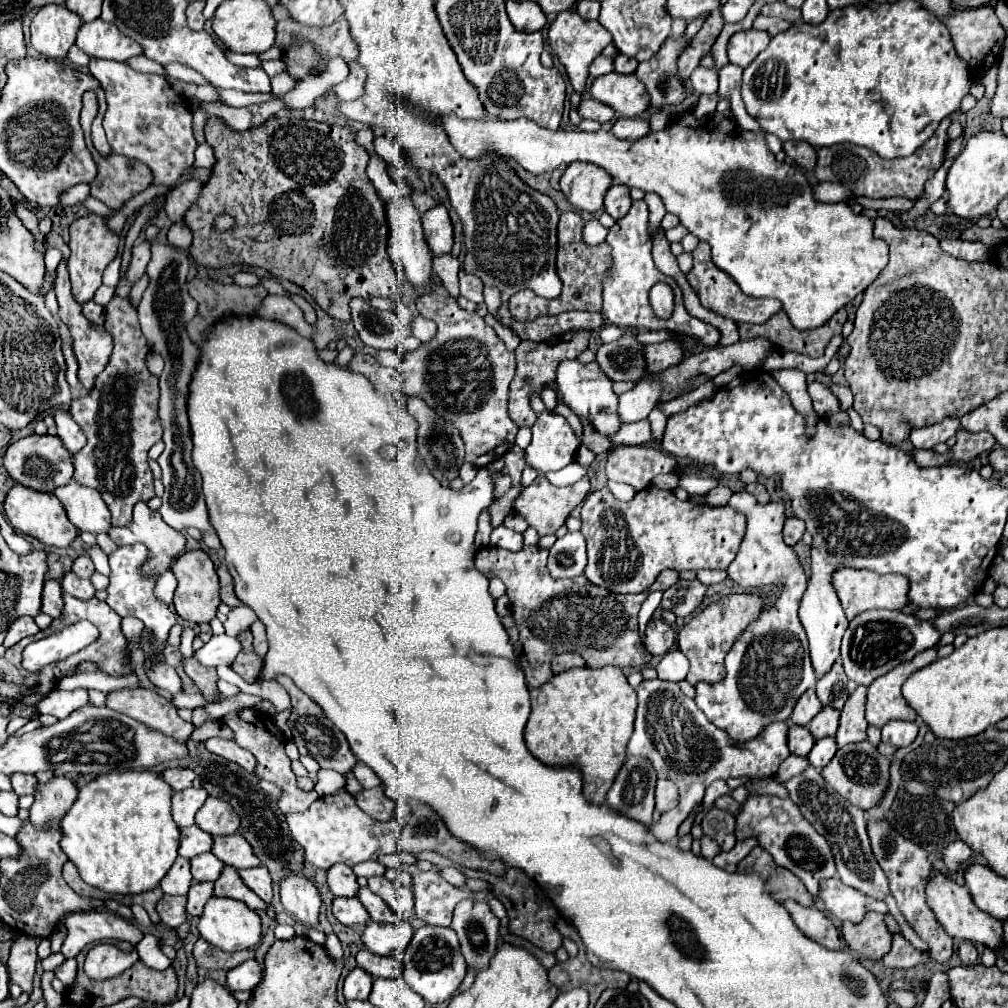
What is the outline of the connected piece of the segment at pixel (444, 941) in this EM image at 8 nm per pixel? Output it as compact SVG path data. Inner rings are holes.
M422 926L414 932L406 952L404 952L404 980L406 984L418 992L426 1002L438 1004L446 1002L454 996L460 982L466 976L466 960L460 952L460 942L452 928L444 926Z

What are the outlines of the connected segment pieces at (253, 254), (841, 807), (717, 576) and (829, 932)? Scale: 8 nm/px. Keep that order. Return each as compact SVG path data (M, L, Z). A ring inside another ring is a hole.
M270 118L262 126L250 128L250 130L244 130L244 132L234 132L234 130L228 130L224 124L220 124L218 120L208 120L208 124L206 124L206 142L214 148L216 164L214 164L212 176L204 184L198 200L184 214L184 222L186 222L186 226L194 234L194 242L190 246L192 258L198 264L206 266L206 268L226 268L226 266L242 266L242 264L244 266L264 268L272 276L290 280L290 282L298 284L300 288L304 288L318 302L318 306L322 310L326 310L330 316L334 316L336 320L342 320L342 322L350 320L350 306L348 304L356 296L362 296L362 298L396 296L400 292L400 282L396 278L394 266L392 266L390 256L388 256L388 220L386 220L384 202L378 196L374 184L366 176L366 166L368 166L370 156L368 156L368 152L362 146L354 144L352 134L354 134L352 128L328 126L328 124L320 124L320 122L312 122L312 120L302 120L302 118ZM220 214L230 214L236 220L236 224L230 230L226 230L226 232L218 232L216 230L214 222L216 222L216 218Z
M812 766L804 774L800 774L800 778L792 778L792 782L786 782L786 788L790 792L790 800L798 804L804 818L828 840L840 880L846 886L852 886L872 898L884 900L884 896L888 894L888 882L886 874L878 866L870 848L870 838L866 834L866 818L864 818L866 812L860 810L858 806L852 806L844 796L832 790L824 782L820 772Z
M698 570L698 572L696 572L696 578L698 578L702 584L706 584L706 586L718 584L718 582L722 582L726 576L728 576L726 570Z
M786 900L784 908L790 912L794 924L800 928L800 932L804 936L822 944L828 950L838 950L840 948L840 934L822 910L818 910L814 906L804 908L794 900Z

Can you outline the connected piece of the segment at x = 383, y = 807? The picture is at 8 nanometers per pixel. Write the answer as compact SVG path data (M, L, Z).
M382 786L362 790L362 792L354 794L354 800L366 814L370 814L376 820L392 820L394 818L396 804L384 794Z

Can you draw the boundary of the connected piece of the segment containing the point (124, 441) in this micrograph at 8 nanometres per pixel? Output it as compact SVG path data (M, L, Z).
M114 296L110 300L110 304L106 306L106 324L104 324L106 332L112 336L114 340L114 352L112 358L106 366L106 370L100 374L100 378L96 378L96 384L92 388L92 392L88 392L82 398L72 400L72 418L78 422L78 426L82 428L84 436L86 436L86 446L74 454L74 480L82 486L90 486L94 490L98 490L104 498L104 502L108 504L110 512L112 512L112 524L114 526L128 526L132 522L132 508L134 502L148 502L154 496L154 478L152 478L152 470L148 464L148 450L162 440L162 422L158 418L158 396L160 396L160 388L158 388L158 378L152 376L146 370L144 358L148 354L148 344L144 342L144 336L140 334L140 326L136 322L136 310L128 304L128 300Z

